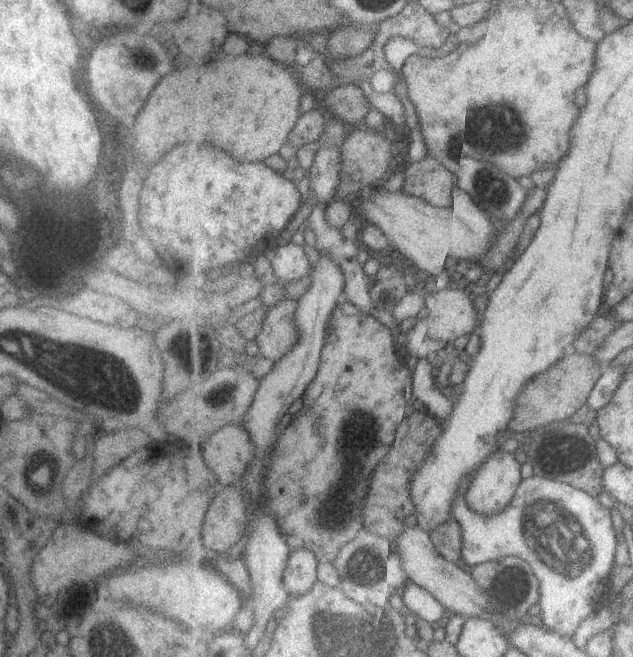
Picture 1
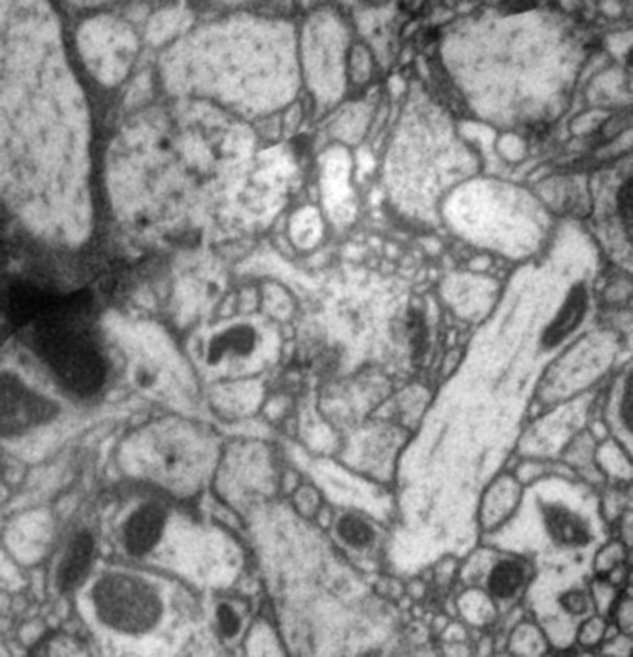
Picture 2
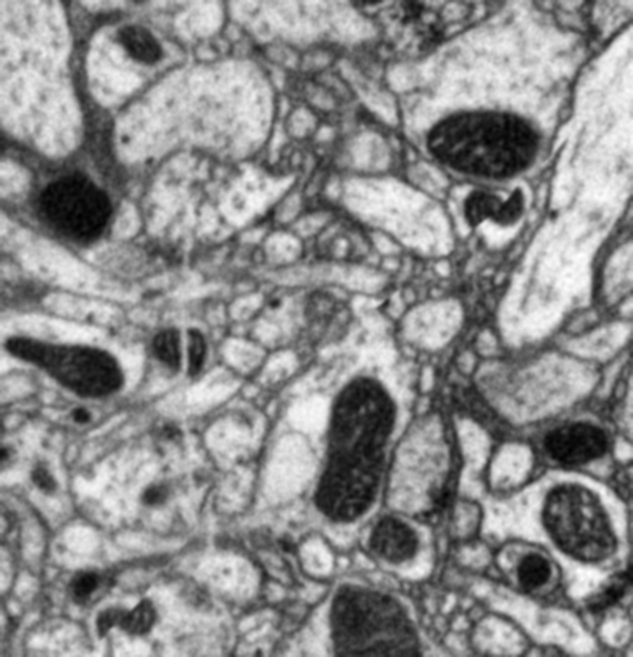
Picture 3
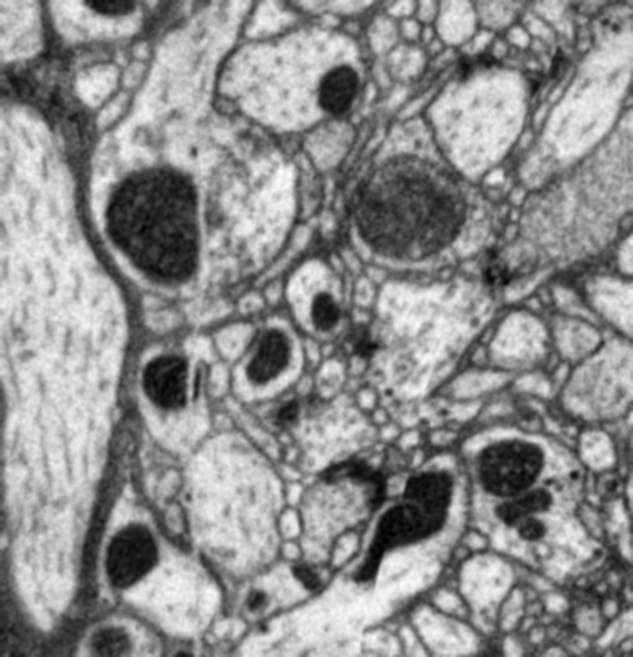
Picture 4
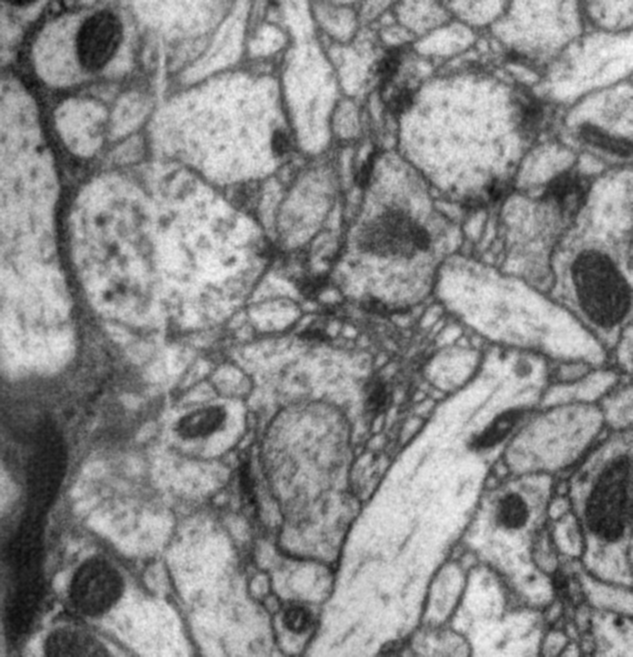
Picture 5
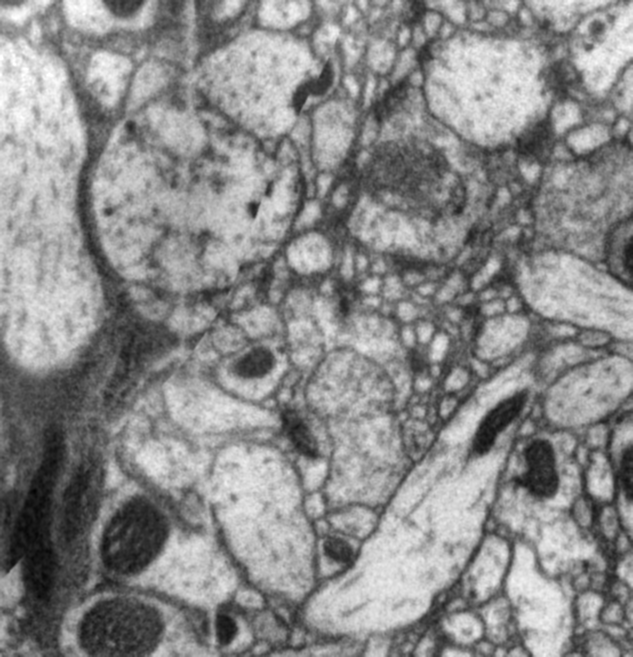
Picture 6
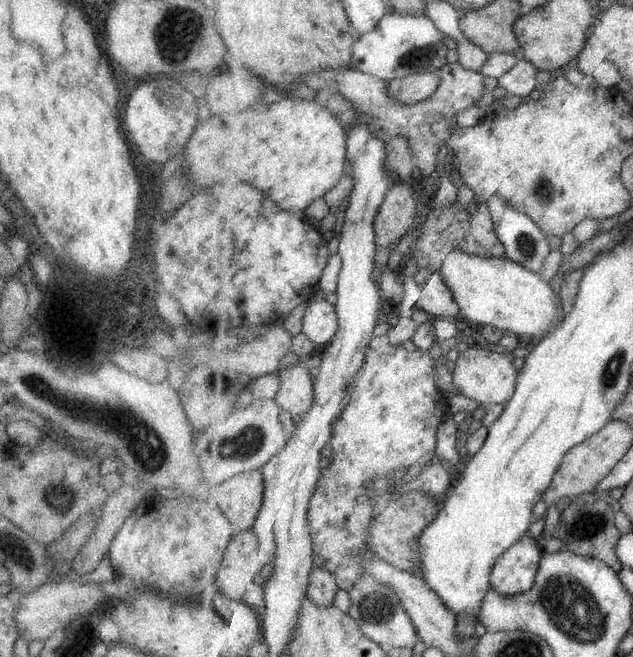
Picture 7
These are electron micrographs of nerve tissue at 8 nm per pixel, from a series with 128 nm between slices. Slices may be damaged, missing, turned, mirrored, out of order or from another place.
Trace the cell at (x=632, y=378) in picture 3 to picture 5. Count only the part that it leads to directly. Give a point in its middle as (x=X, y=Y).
(x=604, y=486)

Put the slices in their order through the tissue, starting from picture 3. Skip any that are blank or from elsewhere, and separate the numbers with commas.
3, 1, 7, 2, 5, 6, 4

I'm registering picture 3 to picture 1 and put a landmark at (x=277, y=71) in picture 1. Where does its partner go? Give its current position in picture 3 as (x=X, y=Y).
(x=270, y=66)

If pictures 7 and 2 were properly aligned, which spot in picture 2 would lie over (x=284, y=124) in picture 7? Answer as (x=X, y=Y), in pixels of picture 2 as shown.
(x=235, y=43)

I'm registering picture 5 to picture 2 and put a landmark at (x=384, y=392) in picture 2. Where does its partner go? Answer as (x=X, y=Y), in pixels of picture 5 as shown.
(x=343, y=458)

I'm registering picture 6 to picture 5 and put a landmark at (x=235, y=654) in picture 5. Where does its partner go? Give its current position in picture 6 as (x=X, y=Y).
(x=287, y=574)

